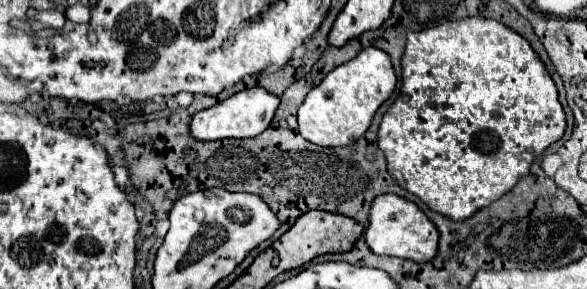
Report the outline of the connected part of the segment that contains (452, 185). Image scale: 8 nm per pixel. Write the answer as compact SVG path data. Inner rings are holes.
M467 17L461 21L444 21L433 25L431 29L423 29L417 33L407 33L407 45L401 59L403 67L403 85L401 93L395 99L395 103L387 109L383 115L383 121L379 125L379 149L385 153L389 175L401 183L403 189L417 195L431 211L441 213L443 217L449 217L453 221L463 221L471 217L475 211L487 207L489 203L501 199L507 191L511 191L521 177L525 177L531 169L531 163L557 139L565 133L565 113L559 103L557 87L547 73L545 65L537 57L537 53L531 49L531 45L515 31L505 27L503 23L495 19L483 19L483 17Z

